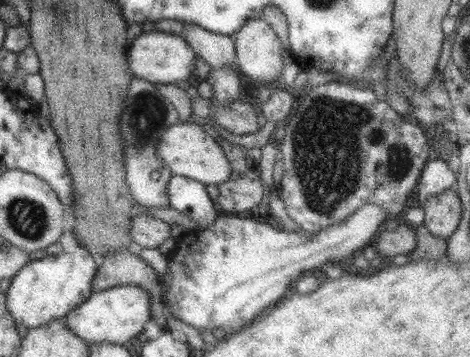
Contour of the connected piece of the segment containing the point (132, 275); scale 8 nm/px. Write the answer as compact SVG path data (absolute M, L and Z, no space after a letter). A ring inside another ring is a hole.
M118 250L100 258L91 279L91 293L120 285L143 289L149 296L149 319L154 320L161 329L167 329L160 278L150 265L138 257L136 250Z

